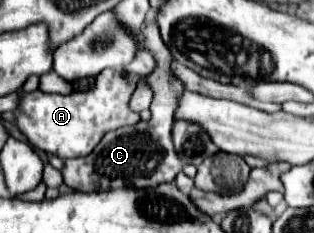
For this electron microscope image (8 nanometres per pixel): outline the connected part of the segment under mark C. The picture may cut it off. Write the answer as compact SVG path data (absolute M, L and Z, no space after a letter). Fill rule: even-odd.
M155 19L145 25L143 29L143 45L153 53L157 59L157 69L153 69L145 79L153 87L153 103L151 103L151 119L139 121L135 127L121 127L115 131L109 131L101 143L93 149L93 153L77 159L67 159L61 175L63 183L75 191L99 191L99 189L111 189L111 187L155 187L163 181L173 181L175 175L183 169L183 163L179 161L173 141L171 141L171 127L175 123L175 109L177 99L181 99L181 91L185 91L185 85L181 79L169 71L169 63L173 63L173 57L169 55L169 49L165 47L159 27Z

